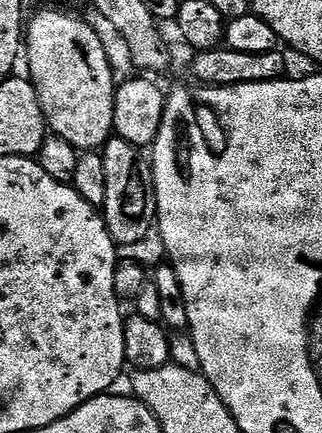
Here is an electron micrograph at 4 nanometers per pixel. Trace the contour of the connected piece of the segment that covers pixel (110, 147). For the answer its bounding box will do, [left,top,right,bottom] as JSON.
[102,137,157,239]

